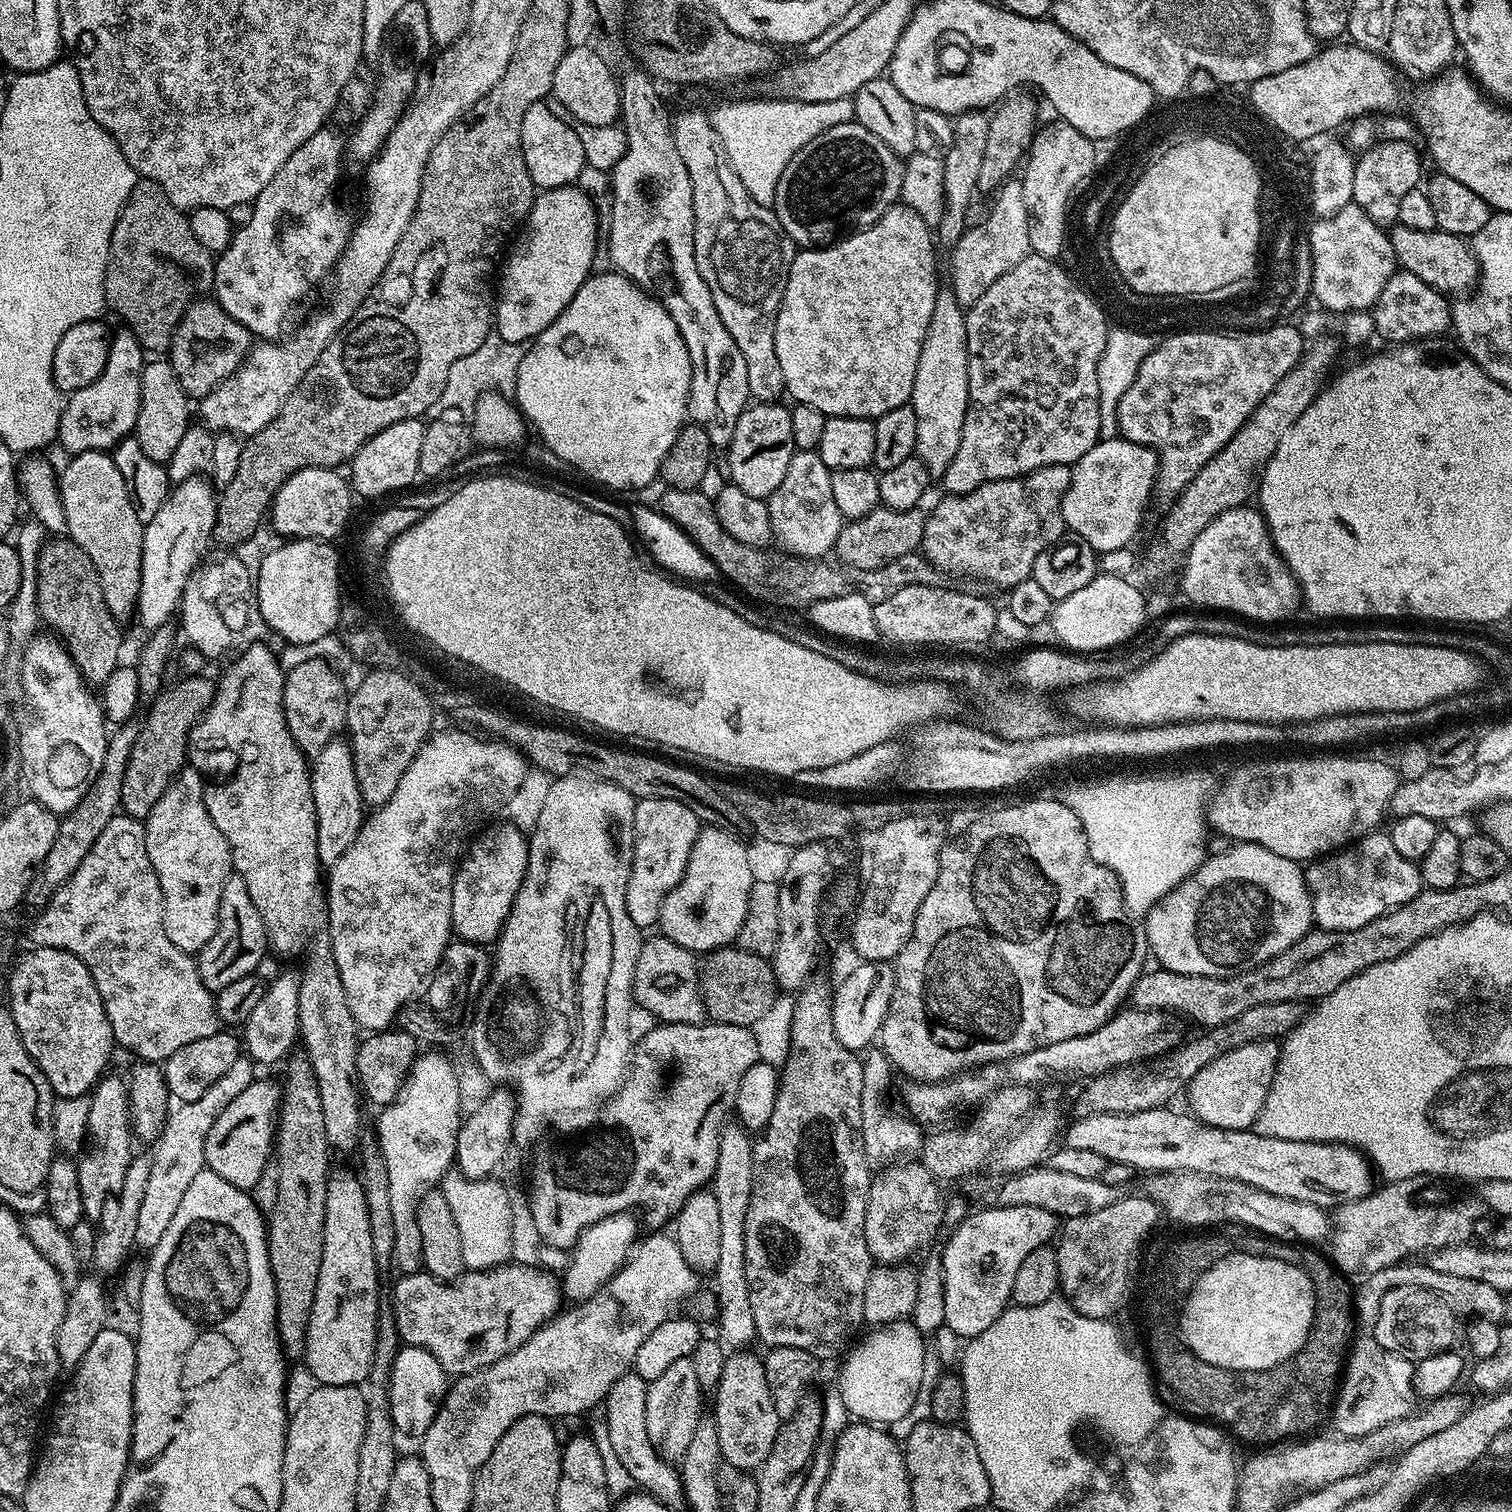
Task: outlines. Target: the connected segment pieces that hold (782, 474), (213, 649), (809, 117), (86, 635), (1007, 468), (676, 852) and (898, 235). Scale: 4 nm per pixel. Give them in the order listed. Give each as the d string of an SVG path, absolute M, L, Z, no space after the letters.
M752 402L744 409L738 418L738 426L734 426L734 438L728 444L728 472L731 483L738 486L738 490L746 490L750 498L767 500L782 486L782 478L786 478L786 470L790 467L790 458L797 452L794 446L794 434L790 427L790 408L784 402Z
M234 554L222 556L212 562L203 563L189 578L186 590L183 592L183 598L178 609L180 617L182 616L181 631L185 632L189 639L189 645L209 659L216 658L226 653L236 640L236 632L240 631L246 620L243 616L245 600L252 592L252 574L251 571L244 566L243 562Z
M834 98L834 102L798 102L797 100L728 100L711 109L712 125L734 166L734 174L742 178L742 186L754 202L775 205L778 178L782 170L810 142L830 126L850 124L854 120L854 106L849 98Z
M70 538L45 543L36 563L36 605L41 621L53 628L89 685L102 686L121 663L121 621L115 620L102 598L102 586L94 562Z
M1029 254L1018 262L1002 278L997 278L991 286L986 289L986 294L978 298L966 312L966 342L968 343L968 361L966 362L966 374L968 375L968 409L962 426L962 442L958 442L958 454L954 454L954 462L943 474L942 483L945 493L961 496L986 482L1005 480L1015 476L1027 476L1030 472L1036 472L1039 468L1049 468L1051 464L1077 464L1086 454L1086 450L1094 447L1099 440L1100 434L1100 395L1098 394L1098 362L1102 358L1102 350L1106 350L1106 338L1110 320L1106 312L1096 312L1096 303L1088 300L1088 296L1080 295L1075 290L1076 282L1073 279L1068 281L1064 273L1041 260L1038 255Z
M670 798L637 799L632 827L632 873L630 882L626 882L626 914L630 914L630 922L636 928L657 927L662 902L678 886L701 827L694 810L682 806L682 802Z
M893 206L868 228L853 232L822 248L806 248L797 251L790 266L786 290L776 319L774 350L778 350L778 366L782 366L782 378L787 395L798 404L814 406L824 416L849 416L875 421L877 416L886 414L898 406L909 403L914 390L914 374L918 374L918 354L922 354L922 342L926 342L926 330L930 330L930 313L934 310L934 298L938 291L936 284L936 248L934 232L927 222L914 210L905 206Z

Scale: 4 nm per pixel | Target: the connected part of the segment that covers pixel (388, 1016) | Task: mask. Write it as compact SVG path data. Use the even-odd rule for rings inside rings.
M436 730L431 733L430 738L424 741L424 745L410 762L410 766L406 766L406 774L402 774L402 782L398 782L398 790L394 790L394 794L390 794L388 801L365 819L358 838L354 838L350 850L346 850L346 854L342 854L342 858L338 858L338 862L330 866L329 872L332 873L329 876L327 873L326 876L326 907L328 910L326 931L329 938L332 939L332 953L334 962L338 966L338 978L342 978L350 1014L354 1014L357 1025L368 1034L391 1029L397 1023L400 1013L415 997L412 995L416 991L419 993L425 981L441 967L444 951L447 950L454 936L452 931L452 878L456 875L458 861L461 859L466 845L473 839L474 833L485 823L483 820L491 812L498 811L503 804L508 804L515 798L516 791L524 784L524 775L530 771L528 761L517 748L511 748L508 744L497 742L491 738L481 738L468 730L460 731L464 732L439 732Z

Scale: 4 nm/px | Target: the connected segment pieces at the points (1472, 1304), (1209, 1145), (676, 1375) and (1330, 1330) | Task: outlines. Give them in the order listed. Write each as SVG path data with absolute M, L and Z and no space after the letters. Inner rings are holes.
M1436 1271L1436 1276L1444 1278L1440 1286L1403 1282L1382 1291L1378 1320L1372 1328L1377 1344L1387 1352L1417 1362L1457 1347L1458 1340L1465 1337L1467 1320L1481 1317L1498 1322L1503 1319L1506 1298L1494 1287L1441 1271Z
M1172 1106L1151 1108L1141 1112L1090 1112L1078 1116L1072 1125L1067 1125L1062 1140L1074 1150L1094 1150L1102 1154L1106 1162L1126 1162L1140 1174L1162 1172L1197 1172L1213 1176L1215 1180L1237 1180L1246 1182L1258 1190L1278 1194L1282 1198L1294 1198L1298 1202L1317 1204L1325 1210L1335 1209L1350 1200L1361 1200L1374 1191L1372 1176L1374 1168L1367 1156L1351 1144L1327 1144L1326 1142L1302 1142L1286 1138L1260 1136L1255 1130L1226 1130L1209 1124L1201 1124L1195 1116L1175 1112Z
M690 1358L672 1363L659 1378L650 1381L646 1394L646 1430L650 1433L650 1446L654 1446L662 1459L679 1462L686 1454L702 1415L700 1396L702 1389Z
M1251 1230L1240 1232L1240 1236L1236 1236L1236 1244L1240 1244L1240 1252L1248 1252L1251 1256L1278 1258L1282 1262L1296 1264L1312 1279L1316 1288L1316 1317L1312 1333L1300 1353L1289 1363L1279 1364L1270 1370L1239 1372L1202 1362L1202 1358L1187 1351L1179 1339L1156 1340L1151 1363L1159 1387L1172 1395L1181 1413L1201 1422L1211 1422L1248 1444L1276 1446L1311 1433L1316 1430L1311 1428L1329 1419L1358 1327L1354 1288L1348 1285L1349 1277L1327 1255L1319 1256L1311 1247L1274 1240Z

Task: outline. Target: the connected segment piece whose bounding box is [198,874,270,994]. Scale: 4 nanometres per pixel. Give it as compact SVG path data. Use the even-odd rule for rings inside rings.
M238 875L229 876L224 884L224 897L220 900L218 930L198 953L202 982L212 993L220 992L222 986L230 986L230 982L238 982L238 978L253 975L264 960L264 951L267 953L269 948L264 923L258 914L258 906L250 902L250 890L246 890L246 882L242 882Z

